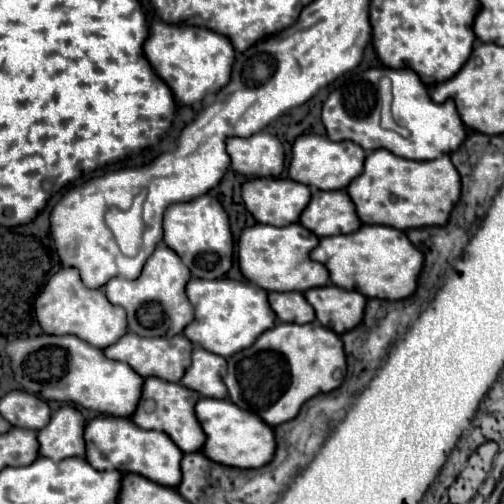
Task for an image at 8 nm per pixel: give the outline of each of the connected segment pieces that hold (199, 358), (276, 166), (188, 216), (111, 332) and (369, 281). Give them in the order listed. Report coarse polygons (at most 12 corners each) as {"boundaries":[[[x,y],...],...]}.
{"boundaries":[[[205,348],[181,384],[209,398],[227,398],[227,360]],[[267,132],[227,142],[231,168],[277,178],[281,142]],[[215,196],[169,206],[165,244],[195,278],[231,270],[229,214]],[[61,268],[37,298],[45,334],[97,348],[127,332],[125,310],[77,268]],[[363,224],[321,238],[331,282],[403,300],[425,256],[407,234]]]}

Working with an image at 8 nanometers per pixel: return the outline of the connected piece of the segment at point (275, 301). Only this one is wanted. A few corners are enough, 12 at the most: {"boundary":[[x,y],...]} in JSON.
{"boundary":[[269,292],[269,304],[281,322],[315,320],[301,292]]}

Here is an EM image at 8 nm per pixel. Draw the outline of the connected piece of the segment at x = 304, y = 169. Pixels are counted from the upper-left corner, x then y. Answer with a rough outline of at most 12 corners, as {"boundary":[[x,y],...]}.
{"boundary":[[307,134],[295,140],[289,176],[319,190],[345,190],[365,150]]}

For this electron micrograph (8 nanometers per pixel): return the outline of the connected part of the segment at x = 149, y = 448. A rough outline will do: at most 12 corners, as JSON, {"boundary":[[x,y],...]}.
{"boundary":[[131,418],[85,426],[97,470],[137,472],[171,488],[183,452],[165,432]]}

